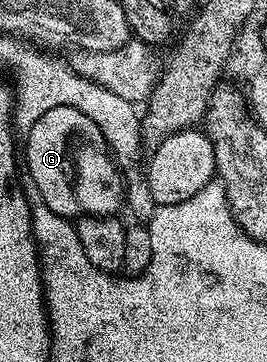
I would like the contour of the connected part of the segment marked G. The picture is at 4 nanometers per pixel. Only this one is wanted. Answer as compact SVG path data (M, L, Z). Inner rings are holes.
M73 105L45 111L25 134L27 173L39 192L38 200L68 219L106 217L125 205L124 174L109 150L105 135L90 112Z

